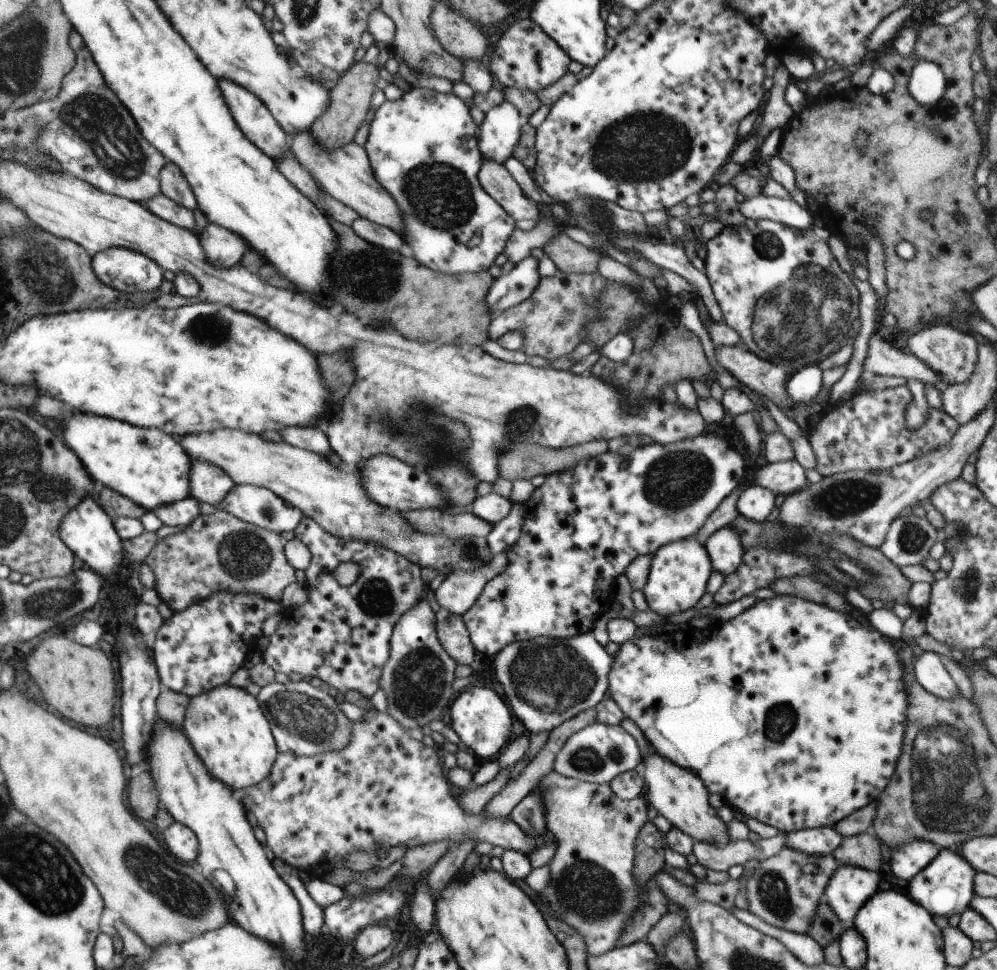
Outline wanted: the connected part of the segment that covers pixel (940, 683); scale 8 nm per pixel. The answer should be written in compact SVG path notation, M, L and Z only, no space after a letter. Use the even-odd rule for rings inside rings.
M922 652L914 659L914 678L927 692L943 700L951 700L958 694L935 652Z

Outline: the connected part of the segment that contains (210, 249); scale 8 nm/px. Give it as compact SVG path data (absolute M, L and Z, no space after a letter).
M209 223L201 233L203 248L206 249L207 258L215 260L225 268L231 268L243 260L249 252L249 242L243 236L225 230L221 226Z

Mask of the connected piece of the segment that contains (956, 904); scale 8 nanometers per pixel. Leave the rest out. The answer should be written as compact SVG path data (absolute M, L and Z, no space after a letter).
M940 849L937 856L911 880L908 880L906 891L913 900L923 905L931 916L949 918L953 914L961 914L970 906L974 894L974 879L977 870L953 849Z

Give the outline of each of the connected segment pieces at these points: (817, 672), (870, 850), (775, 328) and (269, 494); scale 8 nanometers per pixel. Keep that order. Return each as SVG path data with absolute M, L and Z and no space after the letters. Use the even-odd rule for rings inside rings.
M775 595L766 600L757 599L753 606L743 610L735 618L727 622L715 621L711 628L699 629L694 623L672 626L670 630L663 626L653 636L622 643L613 657L608 695L622 714L635 723L653 750L665 760L696 773L702 783L713 794L721 796L724 804L733 812L739 812L747 818L755 818L763 824L773 826L779 833L787 834L805 829L831 827L853 811L877 800L891 778L897 758L901 754L907 720L907 696L903 686L905 672L902 658L893 650L891 642L872 627L861 625L849 613L814 604L813 601L805 601L794 595Z
M866 831L855 836L842 837L841 844L832 852L841 866L857 866L865 870L877 871L879 868L879 842L871 838L873 833Z
M819 217L814 226L806 230L790 228L766 219L757 221L746 219L739 225L725 225L717 236L705 242L702 247L700 269L710 285L713 299L722 315L722 322L739 335L739 345L750 354L757 356L759 359L769 361L774 365L781 366L791 376L795 376L799 369L810 365L818 365L821 360L835 355L839 348L847 344L847 332L849 332L851 326L859 321L859 292L857 292L851 278L849 278L849 274L845 274L839 268L839 264L837 264L833 254L831 254L831 250L829 250L828 240L833 235L832 232L833 230L829 230Z
M237 485L227 494L227 498L221 502L221 505L226 511L229 511L233 516L237 516L249 523L259 525L265 529L269 529L281 534L294 530L301 524L304 514L301 508L293 506L287 500L283 500L281 496L277 496L273 490L263 488L257 485Z

